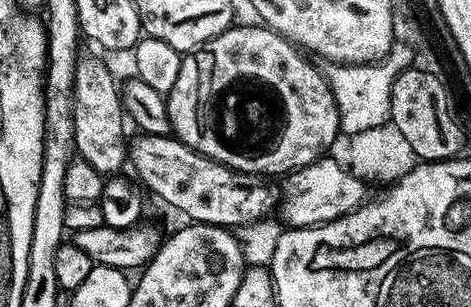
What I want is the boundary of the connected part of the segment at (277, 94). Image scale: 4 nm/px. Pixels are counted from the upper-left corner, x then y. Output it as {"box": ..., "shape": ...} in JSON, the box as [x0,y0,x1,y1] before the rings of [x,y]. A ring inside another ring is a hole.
{"box":[166,24,340,175],"shape":[[[262,24],[243,25],[226,29],[221,35],[217,35],[211,41],[206,41],[202,49],[196,49],[194,53],[182,58],[180,67],[180,77],[176,85],[172,87],[169,96],[166,98],[168,117],[171,120],[171,128],[174,136],[179,138],[191,149],[195,149],[200,155],[215,160],[219,164],[227,165],[228,168],[237,173],[261,175],[259,173],[280,173],[286,175],[294,170],[312,165],[320,157],[328,152],[327,149],[335,141],[335,136],[340,136],[339,128],[339,108],[335,102],[335,96],[331,90],[331,85],[327,82],[326,76],[314,65],[314,60],[306,61],[304,54],[296,46],[292,45],[286,37],[282,37],[274,29],[264,27]],[[246,93],[263,93],[263,97],[243,97]],[[255,108],[263,109],[263,117]]]}

